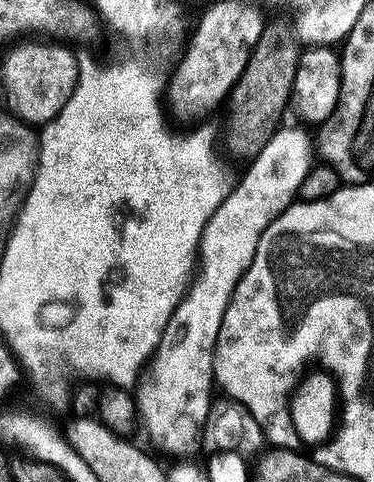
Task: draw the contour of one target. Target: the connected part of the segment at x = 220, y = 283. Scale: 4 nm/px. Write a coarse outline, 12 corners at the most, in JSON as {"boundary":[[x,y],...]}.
{"boundary":[[276,129],[211,216],[137,413],[153,444],[200,444],[215,344],[265,227],[316,164]]}

